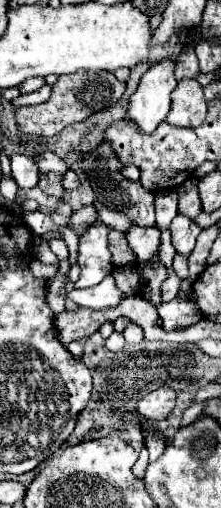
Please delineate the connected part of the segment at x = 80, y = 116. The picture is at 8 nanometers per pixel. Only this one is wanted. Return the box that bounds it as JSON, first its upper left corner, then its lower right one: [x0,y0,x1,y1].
[16,71,125,137]

